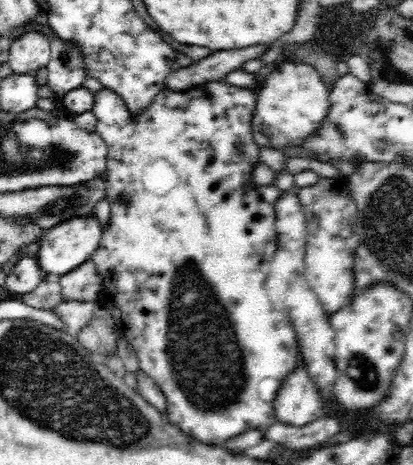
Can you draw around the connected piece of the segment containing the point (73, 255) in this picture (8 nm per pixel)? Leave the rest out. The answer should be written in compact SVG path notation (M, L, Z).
M94 211L81 217L71 217L49 228L40 236L40 249L36 253L41 269L46 274L55 273L60 276L73 271L91 258L91 253L99 247L103 230L104 226L101 225L100 219L96 218Z

